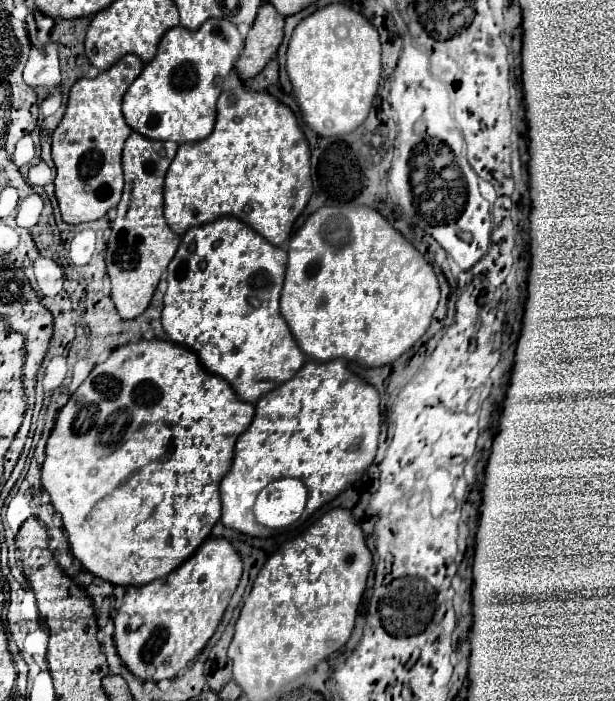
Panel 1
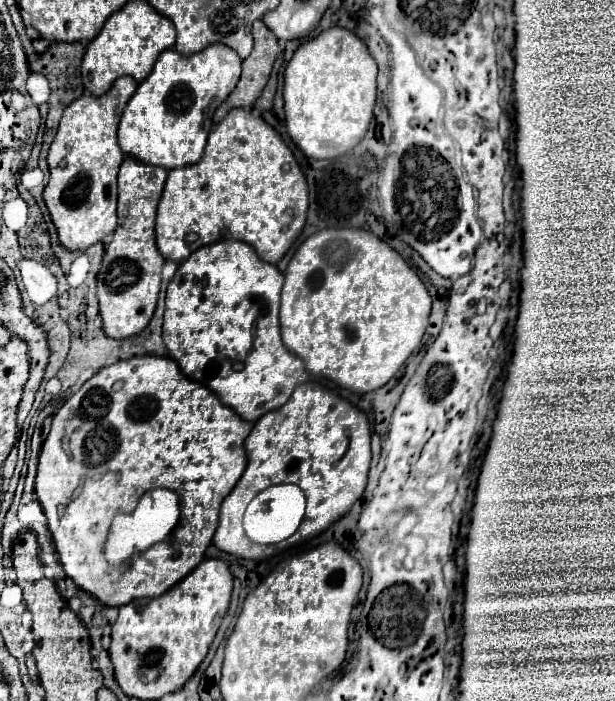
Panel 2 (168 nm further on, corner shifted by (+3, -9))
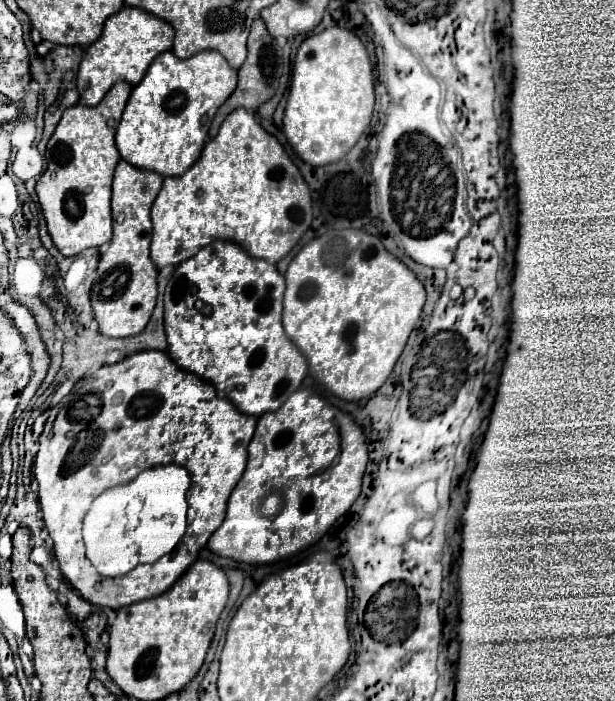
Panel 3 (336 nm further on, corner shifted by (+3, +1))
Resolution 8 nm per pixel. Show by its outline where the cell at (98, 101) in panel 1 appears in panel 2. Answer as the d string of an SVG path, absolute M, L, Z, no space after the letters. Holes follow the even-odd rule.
M124 75L124 77L118 77L104 95L96 97L96 95L84 93L82 97L78 97L74 103L70 103L64 109L58 133L50 145L50 151L48 151L50 181L44 189L44 201L46 201L46 207L50 211L54 225L58 229L60 243L70 251L84 251L92 243L104 241L104 237L116 229L116 197L118 197L116 175L118 175L118 169L124 161L124 153L120 151L116 131L118 131L122 109L126 107L126 103L134 95L136 87L138 87L136 79Z

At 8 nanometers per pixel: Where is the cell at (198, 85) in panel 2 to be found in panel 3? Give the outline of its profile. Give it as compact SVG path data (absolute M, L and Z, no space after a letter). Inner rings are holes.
M172 51L158 55L148 67L144 79L132 89L122 121L118 125L116 147L120 151L120 157L138 169L154 171L162 177L178 177L188 171L204 149L206 135L218 107L236 89L236 79L236 71L230 69L228 61L218 51L202 51L190 59L178 59Z

